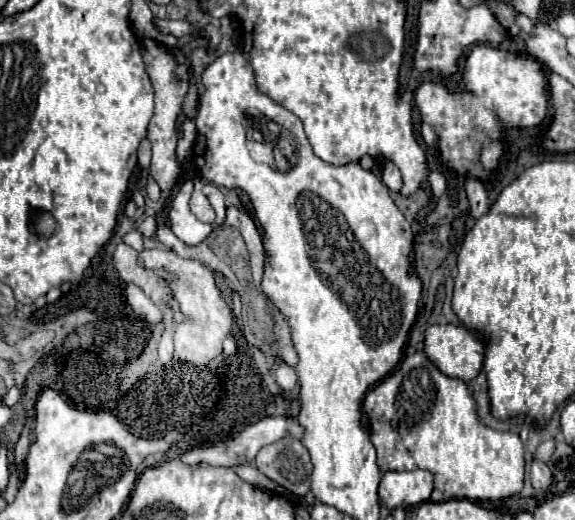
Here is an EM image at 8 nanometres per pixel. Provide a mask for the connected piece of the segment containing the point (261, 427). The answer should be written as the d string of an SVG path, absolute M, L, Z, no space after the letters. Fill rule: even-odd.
M264 417L264 419L260 419L258 423L248 425L244 431L240 431L238 435L234 435L234 437L230 437L230 439L226 439L226 441L216 441L216 443L206 445L206 447L192 447L192 449L188 449L186 453L180 455L180 461L182 461L184 465L190 465L190 467L202 465L202 463L204 463L204 465L214 465L214 467L250 465L252 459L256 457L258 449L262 449L264 445L270 445L270 443L274 443L274 441L280 441L280 439L286 437L286 435L292 435L292 437L300 439L300 437L302 437L302 427L300 427L294 419L290 419L290 417Z

